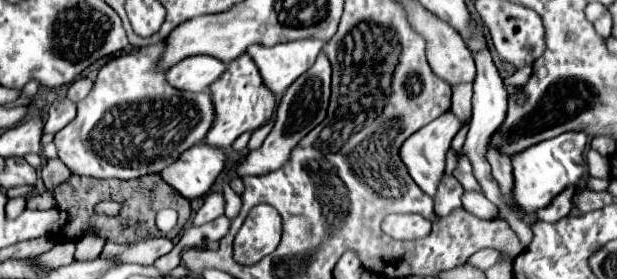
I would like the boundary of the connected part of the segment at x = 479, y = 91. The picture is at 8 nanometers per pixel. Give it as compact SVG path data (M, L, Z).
M472 23L476 29L476 37L470 43L470 49L474 49L474 61L476 61L476 79L474 79L474 97L472 97L472 121L470 121L470 129L466 135L466 143L460 151L460 155L470 157L472 169L474 169L474 177L482 187L482 193L486 195L488 201L492 201L498 207L499 216L505 219L510 227L516 232L520 242L527 247L532 239L533 232L530 225L521 221L518 213L514 213L514 209L510 209L510 205L506 205L506 201L502 201L502 191L498 189L498 183L494 181L494 177L490 177L490 163L486 161L486 149L490 143L490 137L494 135L494 129L498 129L498 125L502 125L502 121L506 119L506 109L508 109L508 101L506 101L506 91L502 89L502 77L492 61L488 43L482 37L482 27L478 23Z

